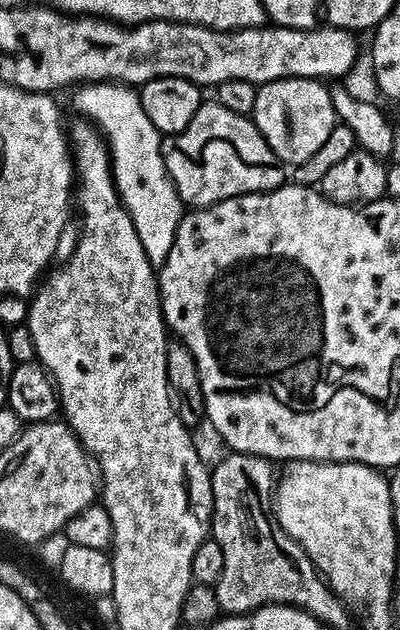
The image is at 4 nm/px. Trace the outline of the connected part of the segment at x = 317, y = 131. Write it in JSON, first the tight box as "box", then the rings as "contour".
{"box":[250,77,338,167],"contour":[[[283,77],[281,81],[268,81],[259,86],[250,120],[256,124],[277,159],[288,167],[310,159],[338,124],[328,85],[310,77]]]}

